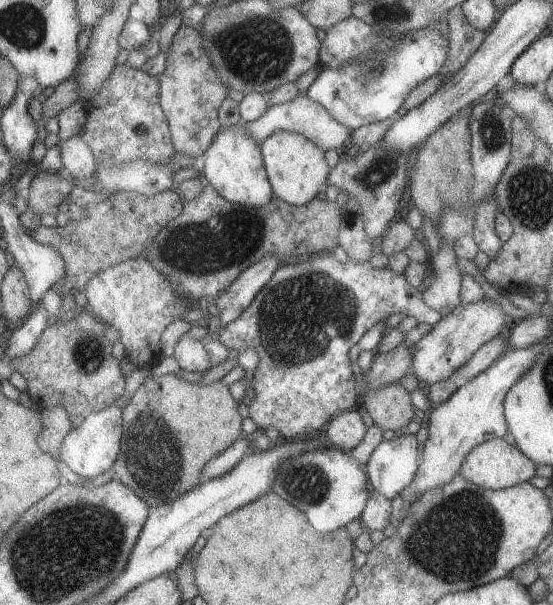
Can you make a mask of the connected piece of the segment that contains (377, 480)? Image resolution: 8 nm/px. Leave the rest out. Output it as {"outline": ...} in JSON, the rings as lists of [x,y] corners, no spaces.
{"outline":[[[415,436],[393,438],[389,443],[381,441],[370,454],[369,460],[362,466],[368,478],[369,488],[381,493],[388,501],[399,495],[417,472],[420,456],[417,450]]]}

